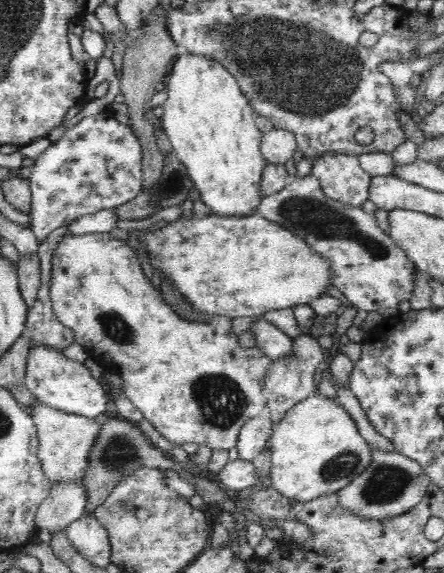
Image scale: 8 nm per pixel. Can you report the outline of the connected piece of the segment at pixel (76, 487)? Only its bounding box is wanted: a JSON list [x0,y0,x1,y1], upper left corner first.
[36,482,86,533]

